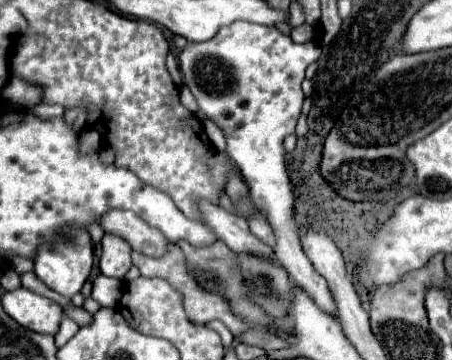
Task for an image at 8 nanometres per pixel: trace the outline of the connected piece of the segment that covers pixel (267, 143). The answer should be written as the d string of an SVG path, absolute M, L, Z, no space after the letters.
M235 21L227 27L221 27L217 31L217 35L211 37L209 41L187 43L187 47L179 53L179 69L183 75L183 85L189 87L189 91L197 99L199 109L223 131L223 135L227 139L229 159L241 171L241 177L245 177L245 183L249 185L253 201L259 203L259 207L265 211L267 221L277 235L275 257L287 269L287 273L297 283L297 287L303 289L321 311L337 317L337 305L335 305L335 299L331 295L327 281L311 267L309 259L303 255L303 249L299 247L299 239L297 239L299 225L293 219L293 215L295 215L293 199L295 197L293 197L291 181L287 175L287 163L285 163L287 155L283 149L283 139L287 135L295 133L295 125L301 115L301 105L303 105L301 83L305 79L305 69L309 63L317 61L319 55L321 55L321 47L315 41L297 45L297 43L293 43L293 39L289 35L277 31L275 27Z

